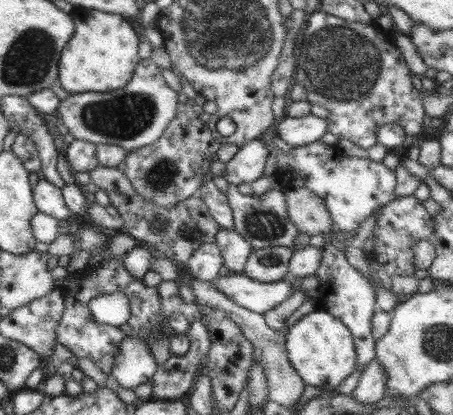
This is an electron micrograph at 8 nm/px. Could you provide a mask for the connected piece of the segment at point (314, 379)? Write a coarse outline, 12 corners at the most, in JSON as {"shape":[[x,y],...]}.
{"shape":[[324,309],[286,335],[306,385],[335,390],[356,370],[349,329]]}

